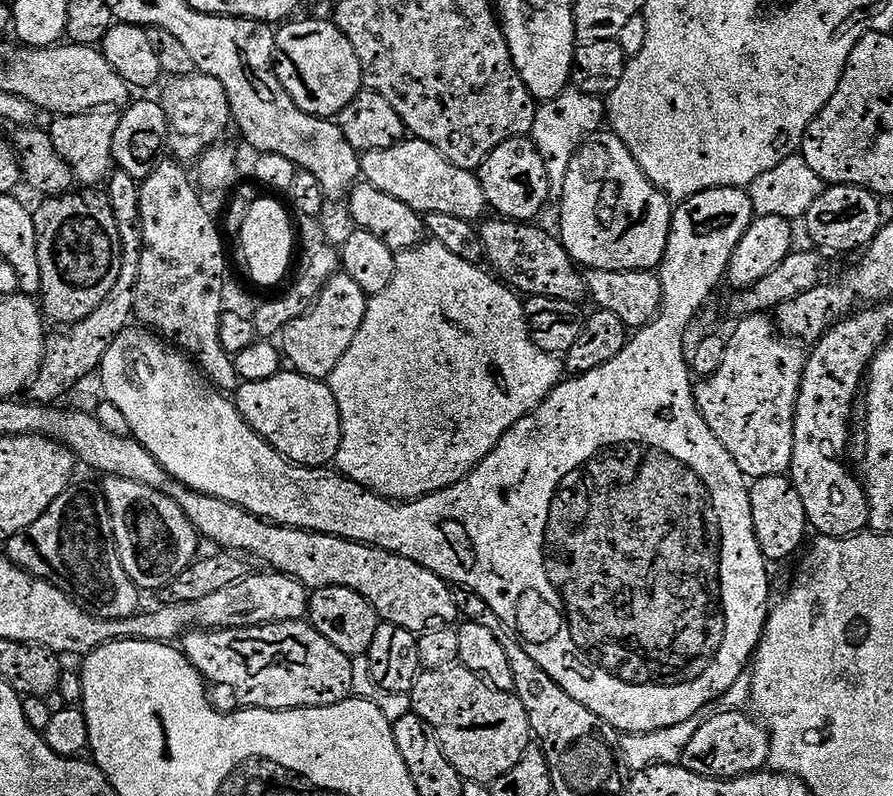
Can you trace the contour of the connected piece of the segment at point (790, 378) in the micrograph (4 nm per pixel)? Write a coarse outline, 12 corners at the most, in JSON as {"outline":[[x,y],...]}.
{"outline":[[745,316],[696,405],[745,478],[792,467],[805,353]]}

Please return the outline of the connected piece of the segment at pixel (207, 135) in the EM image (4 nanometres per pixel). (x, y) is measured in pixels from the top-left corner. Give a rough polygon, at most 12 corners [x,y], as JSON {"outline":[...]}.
{"outline":[[176,76],[158,96],[167,151],[195,162],[232,120],[218,78]]}

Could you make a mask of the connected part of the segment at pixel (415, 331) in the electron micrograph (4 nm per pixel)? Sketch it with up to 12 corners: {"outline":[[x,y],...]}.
{"outline":[[435,242],[326,383],[334,464],[418,500],[565,375],[524,300]]}

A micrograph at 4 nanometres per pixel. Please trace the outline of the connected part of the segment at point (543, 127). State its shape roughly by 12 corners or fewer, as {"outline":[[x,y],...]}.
{"outline":[[565,89],[537,107],[530,138],[551,197],[601,129],[599,97]]}

